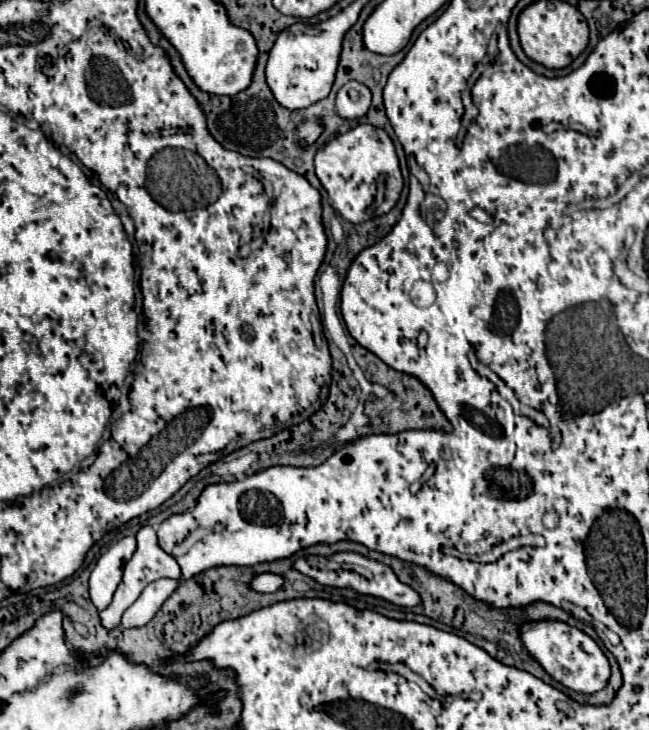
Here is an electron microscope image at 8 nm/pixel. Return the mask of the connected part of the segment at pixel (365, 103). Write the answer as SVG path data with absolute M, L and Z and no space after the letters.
M352 80L346 83L336 95L336 113L342 119L354 121L368 113L370 103L372 103L372 93L368 91L368 87Z

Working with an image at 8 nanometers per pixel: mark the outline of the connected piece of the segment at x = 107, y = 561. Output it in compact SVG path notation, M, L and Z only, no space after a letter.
M130 535L112 545L98 559L94 571L90 573L90 599L98 607L98 611L104 611L110 605L110 595L122 581L124 563L130 561L134 551L136 551L136 537Z

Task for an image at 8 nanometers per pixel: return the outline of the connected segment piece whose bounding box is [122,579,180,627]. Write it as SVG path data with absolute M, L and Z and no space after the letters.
M158 579L156 583L148 583L140 597L124 611L122 627L144 627L178 585L180 581L170 579Z

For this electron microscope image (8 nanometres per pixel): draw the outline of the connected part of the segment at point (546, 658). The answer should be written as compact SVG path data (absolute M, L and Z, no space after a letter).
M540 621L522 625L522 641L536 661L562 685L580 693L596 693L606 687L610 679L610 665L598 643L584 631L560 621Z

